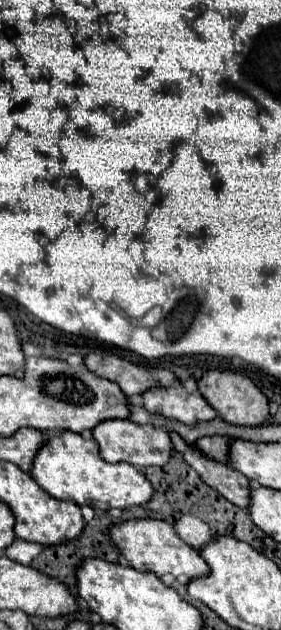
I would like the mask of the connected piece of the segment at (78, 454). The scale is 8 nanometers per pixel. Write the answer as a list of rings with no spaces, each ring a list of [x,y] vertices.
[[[62,431],[58,435],[52,435],[36,453],[34,463],[32,463],[32,477],[36,479],[36,483],[48,491],[52,497],[56,499],[68,499],[78,503],[80,507],[88,505],[88,507],[98,507],[98,509],[124,509],[128,505],[144,505],[150,501],[152,497],[152,485],[148,483],[148,479],[134,467],[128,463],[106,463],[100,459],[98,455],[98,445],[94,439],[84,439],[78,433],[72,431]]]

